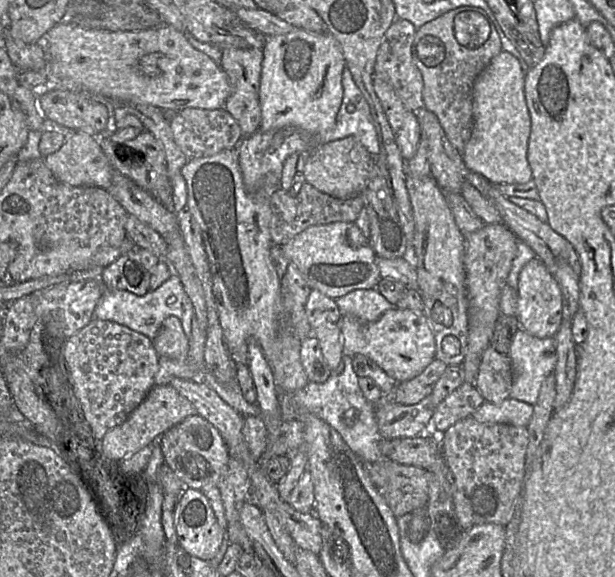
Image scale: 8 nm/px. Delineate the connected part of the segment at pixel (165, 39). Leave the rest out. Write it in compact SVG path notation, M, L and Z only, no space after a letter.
M59 22L46 34L43 48L48 56L52 76L70 79L93 95L130 100L171 111L224 108L231 95L229 78L221 66L196 50L185 34L166 24L143 31L113 32Z

